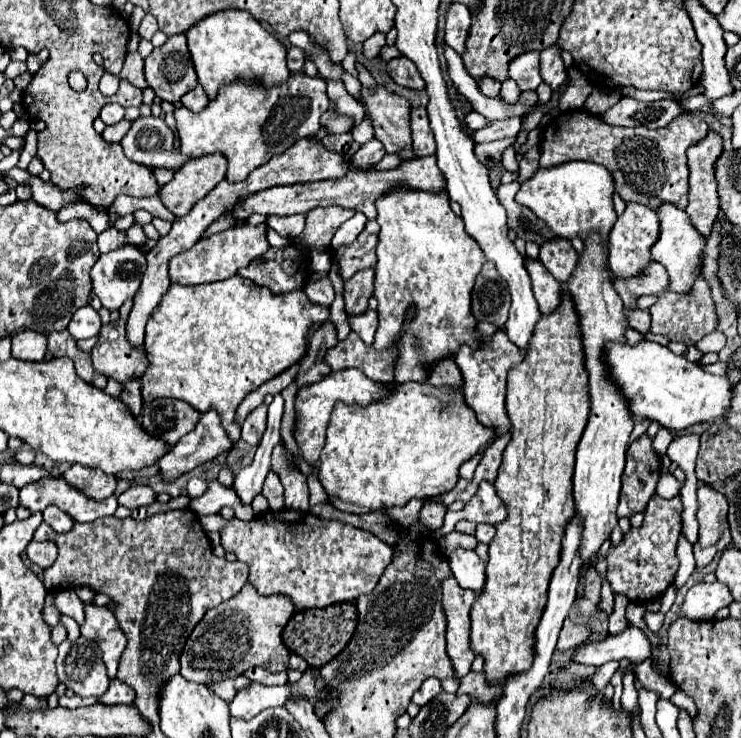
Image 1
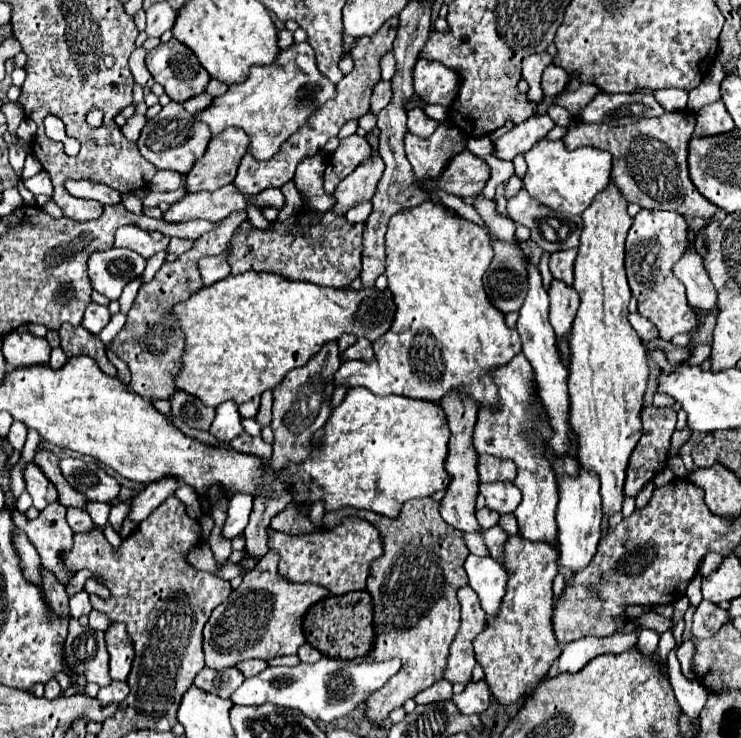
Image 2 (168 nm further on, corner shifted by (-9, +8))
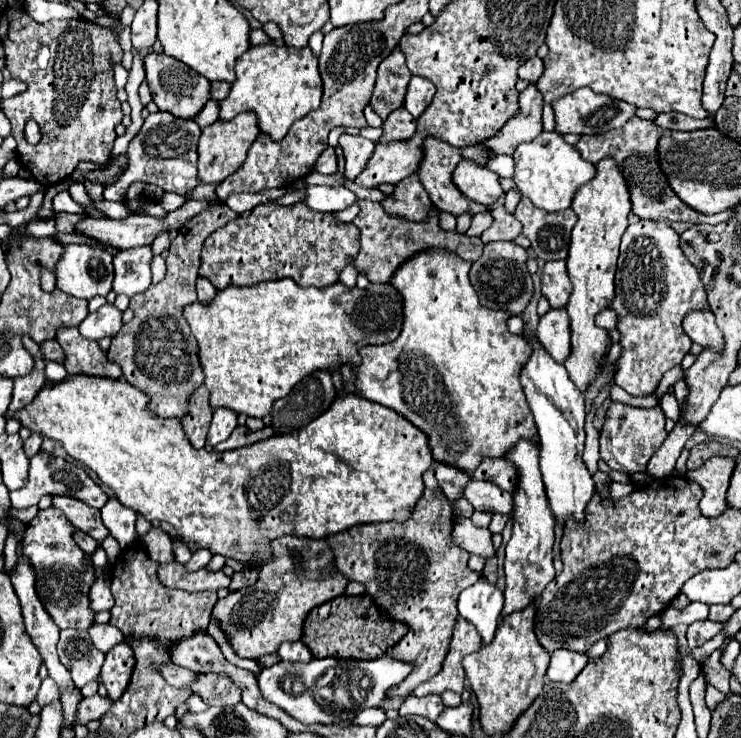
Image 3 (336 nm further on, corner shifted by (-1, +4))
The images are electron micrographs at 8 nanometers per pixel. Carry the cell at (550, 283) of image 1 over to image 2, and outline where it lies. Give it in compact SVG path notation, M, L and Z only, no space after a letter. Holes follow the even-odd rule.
M553 280L549 288L549 300L551 300L549 322L559 340L567 338L579 308L579 294L571 286L565 286L561 280Z

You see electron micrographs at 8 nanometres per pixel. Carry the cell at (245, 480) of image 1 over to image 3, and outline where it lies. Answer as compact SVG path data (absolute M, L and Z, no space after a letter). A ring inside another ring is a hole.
M199 548L195 554L193 554L193 558L185 564L191 572L193 570L197 570L197 568L203 568L203 566L207 566L209 564L209 560L213 558L213 554L209 554L209 550L207 548Z

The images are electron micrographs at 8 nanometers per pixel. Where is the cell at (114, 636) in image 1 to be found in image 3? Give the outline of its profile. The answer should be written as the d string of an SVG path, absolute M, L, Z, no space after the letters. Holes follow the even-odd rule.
M127 642L113 646L107 652L103 670L101 670L101 684L107 688L111 700L119 700L129 684L129 676L133 672L133 652Z

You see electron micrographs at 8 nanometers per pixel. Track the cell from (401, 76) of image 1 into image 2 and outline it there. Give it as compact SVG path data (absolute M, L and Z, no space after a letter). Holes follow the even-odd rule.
M417 60L413 70L413 90L427 104L449 106L459 88L459 76L433 60Z

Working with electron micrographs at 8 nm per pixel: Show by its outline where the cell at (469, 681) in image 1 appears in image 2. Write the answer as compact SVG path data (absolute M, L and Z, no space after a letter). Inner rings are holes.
M485 680L481 682L469 682L463 690L463 694L453 696L453 704L461 714L481 714L489 706L489 688Z

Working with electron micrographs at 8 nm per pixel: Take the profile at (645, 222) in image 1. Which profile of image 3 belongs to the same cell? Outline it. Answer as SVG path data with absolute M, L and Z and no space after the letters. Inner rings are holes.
M639 220L637 224L629 224L629 228L625 230L615 274L615 300L611 308L615 308L619 314L617 328L621 332L623 346L623 354L617 362L615 384L619 384L631 396L647 396L653 392L653 388L669 368L681 364L683 356L689 352L693 344L681 328L683 316L689 310L707 308L707 292L697 274L697 268L693 268L693 264L683 256L683 250L679 246L679 234L667 222Z

